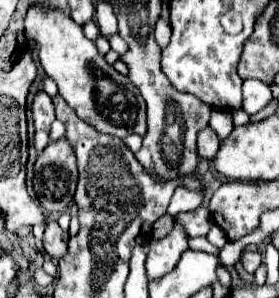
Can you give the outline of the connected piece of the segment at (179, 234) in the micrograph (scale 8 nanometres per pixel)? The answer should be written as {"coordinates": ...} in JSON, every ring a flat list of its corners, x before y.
{"coordinates":[[175,223,175,229,167,237,163,237,157,245,149,245,149,255,145,261,147,279,155,281,161,275,165,275,167,271,171,271,177,265,177,261,185,249,189,249,187,235,181,229,181,225]]}

